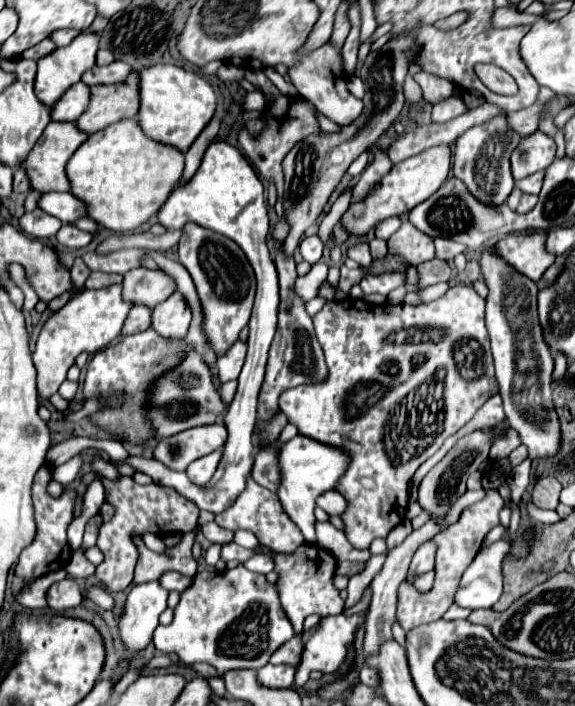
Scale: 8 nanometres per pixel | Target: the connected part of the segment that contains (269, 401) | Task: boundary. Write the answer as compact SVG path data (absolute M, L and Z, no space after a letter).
M280 251L276 255L274 263L276 263L278 277L280 277L280 297L282 297L280 315L278 315L280 323L278 323L276 339L272 341L266 377L264 377L264 383L260 389L260 397L258 397L258 421L274 419L274 415L278 411L278 397L286 389L298 387L302 383L316 383L316 381L324 379L324 375L326 375L326 363L324 363L320 343L316 341L316 335L314 335L312 319L306 313L302 301L292 291L294 279L296 279L296 263L294 263L294 259L284 259L284 255L280 255Z

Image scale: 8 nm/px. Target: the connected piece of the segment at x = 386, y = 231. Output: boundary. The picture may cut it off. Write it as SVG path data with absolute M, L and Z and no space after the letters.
M396 217L396 219L386 219L384 223L380 223L380 227L376 227L376 237L378 239L384 239L384 241L388 241L398 229L400 229L400 219Z

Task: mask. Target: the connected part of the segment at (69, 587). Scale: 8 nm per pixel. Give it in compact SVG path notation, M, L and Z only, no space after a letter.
M66 577L66 579L62 579L50 587L46 599L48 599L48 607L52 611L62 613L62 611L74 609L82 603L82 591L72 577Z

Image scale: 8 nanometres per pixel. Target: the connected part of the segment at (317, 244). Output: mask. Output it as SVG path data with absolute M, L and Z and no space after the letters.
M310 235L310 237L304 237L302 239L302 243L300 243L300 253L302 253L302 257L312 265L312 263L316 263L316 261L320 261L320 257L322 257L322 241L320 241L320 237L318 235Z

